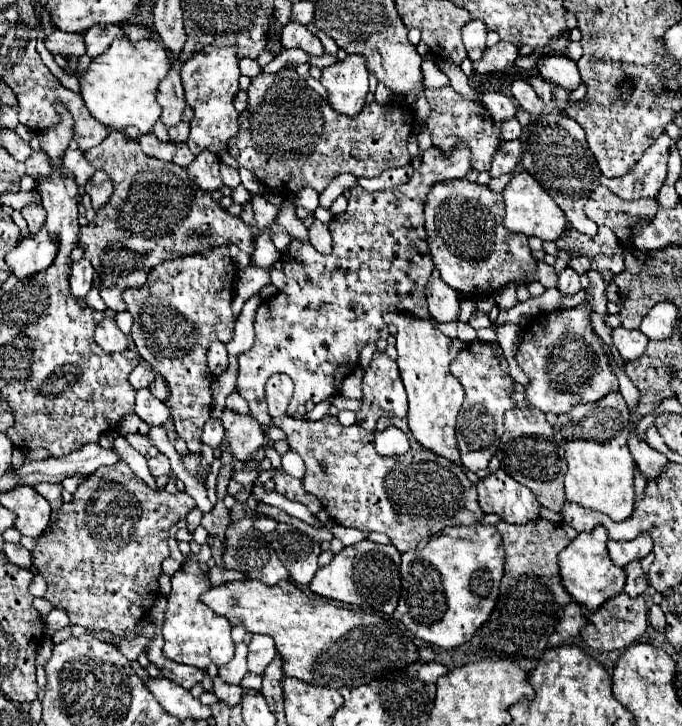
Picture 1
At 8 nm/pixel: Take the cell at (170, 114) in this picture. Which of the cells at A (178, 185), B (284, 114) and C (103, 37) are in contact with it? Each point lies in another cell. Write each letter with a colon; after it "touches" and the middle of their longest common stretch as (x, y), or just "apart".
A: apart
B: apart
C: apart

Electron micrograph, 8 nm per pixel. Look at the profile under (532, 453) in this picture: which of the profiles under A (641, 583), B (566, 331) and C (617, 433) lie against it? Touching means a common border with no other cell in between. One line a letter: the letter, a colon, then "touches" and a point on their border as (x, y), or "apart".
A: apart
B: touches (537, 408)
C: touches (562, 448)

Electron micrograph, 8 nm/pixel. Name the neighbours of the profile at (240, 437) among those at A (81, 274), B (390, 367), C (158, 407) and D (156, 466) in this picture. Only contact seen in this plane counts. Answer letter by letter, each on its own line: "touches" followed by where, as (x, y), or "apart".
A: apart
B: apart
C: apart
D: apart

